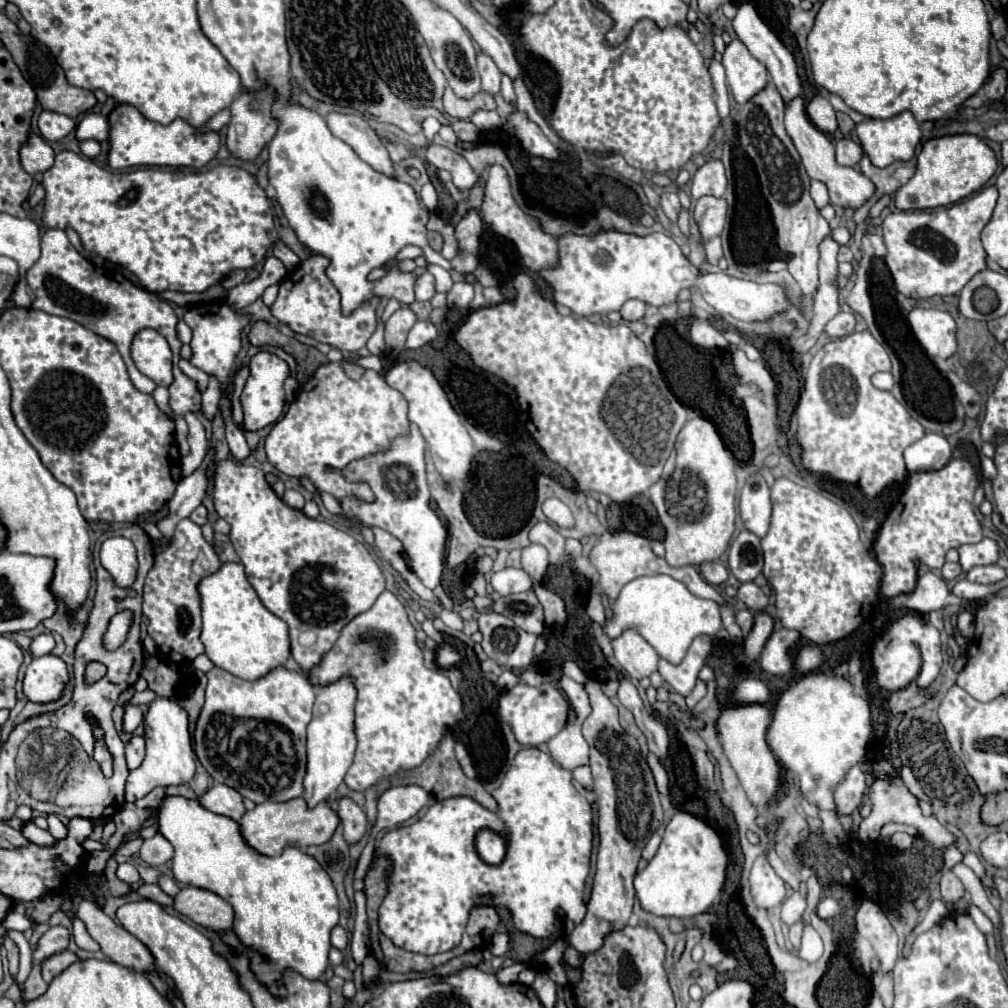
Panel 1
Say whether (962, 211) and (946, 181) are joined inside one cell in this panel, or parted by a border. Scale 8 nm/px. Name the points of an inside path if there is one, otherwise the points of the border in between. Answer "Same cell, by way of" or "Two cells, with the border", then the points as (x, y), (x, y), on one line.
Two cells, with the border (918, 211), (937, 209), (938, 207), (953, 205), (954, 203), (957, 203), (959, 201)

